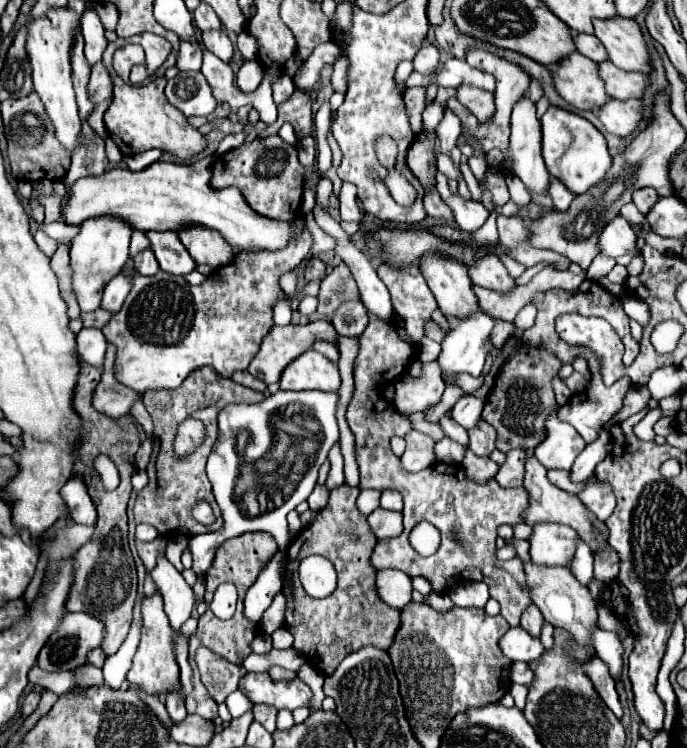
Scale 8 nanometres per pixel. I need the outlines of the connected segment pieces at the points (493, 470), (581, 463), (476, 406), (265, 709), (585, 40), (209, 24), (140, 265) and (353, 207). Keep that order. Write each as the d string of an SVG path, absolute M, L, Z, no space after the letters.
M466 449L462 465L478 483L486 483L486 479L492 479L498 473L498 465L490 457L478 457L470 449Z
M602 431L602 435L598 435L594 443L586 445L584 451L576 457L570 469L572 483L584 483L588 477L592 477L594 467L606 457L606 451L610 451L610 433Z
M466 395L462 397L454 409L452 409L452 419L456 423L460 423L464 429L470 429L474 427L474 423L478 423L480 415L482 415L482 407L484 407L484 401L478 399L478 397L472 397L472 395Z
M254 705L252 707L252 713L254 713L254 719L260 721L268 731L274 731L276 729L276 713L278 713L276 707L270 707L270 705Z
M578 33L578 35L574 35L574 43L576 43L576 49L582 55L594 59L596 63L608 61L608 51L604 49L604 45L600 43L600 39L596 35L582 35L582 33Z
M200 3L198 9L194 11L194 23L200 31L220 29L222 27L222 23L218 23L218 15L214 15L214 9L206 7L206 3Z
M150 249L142 251L140 255L134 257L134 267L140 275L156 275L158 273L158 261L154 259L154 253Z
M342 183L340 191L340 217L342 221L362 221L360 207L356 203L356 187L352 183Z

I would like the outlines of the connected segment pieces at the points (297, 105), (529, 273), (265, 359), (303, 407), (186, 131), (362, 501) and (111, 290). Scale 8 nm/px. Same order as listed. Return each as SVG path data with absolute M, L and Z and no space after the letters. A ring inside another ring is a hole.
M294 91L288 101L278 105L278 121L268 125L260 137L276 135L282 123L290 123L294 129L302 131L304 137L312 135L312 99L304 91Z
M538 263L538 265L534 265L534 267L528 267L528 269L516 279L516 283L518 283L518 285L526 285L526 283L528 283L538 271L542 271L544 267L554 267L554 265L550 265L550 263Z
M316 319L316 321L310 321L308 325L286 325L286 327L276 327L276 325L274 325L274 327L270 329L270 333L264 337L262 347L260 347L256 359L250 363L248 371L250 371L256 379L264 381L266 385L278 383L282 371L284 371L298 355L302 355L304 351L312 349L314 341L328 341L328 343L332 343L332 345L338 343L338 333L336 333L336 329L332 327L330 321L326 321L326 319Z
M278 391L270 397L266 397L262 403L258 405L226 405L220 415L218 415L218 425L220 425L220 431L218 431L218 439L212 447L212 453L208 457L208 465L206 465L206 473L208 473L208 479L214 487L214 497L216 497L216 503L220 505L220 511L224 513L224 527L214 531L214 533L204 533L204 535L194 535L190 537L190 551L192 551L192 557L194 557L194 565L192 569L196 573L206 573L210 569L210 563L214 559L214 551L230 537L236 537L236 535L244 535L248 531L266 531L266 533L272 533L274 539L278 541L278 547L284 551L288 549L290 545L290 537L288 537L288 521L286 521L286 515L288 511L292 511L300 501L306 501L308 495L312 493L316 481L318 481L318 469L320 465L326 461L328 457L328 451L330 447L338 441L338 423L336 423L336 403L338 403L338 395L326 395L324 391ZM244 465L254 465L256 471L258 471L258 477L260 475L266 475L266 473L282 473L288 481L288 493L284 497L284 503L282 507L276 507L274 511L268 511L264 515L260 515L256 509L252 509L250 505L246 505L244 501L244 495L250 495L248 489L244 489L242 485L242 469Z
M140 33L140 35L134 35L134 37L128 37L128 41L124 39L118 39L116 43L108 43L106 51L104 51L104 63L106 63L106 69L110 71L110 77L114 81L114 101L112 105L108 107L108 111L104 113L104 123L106 123L106 129L110 133L110 137L116 141L116 145L120 147L120 151L130 157L130 155L136 155L136 153L142 153L142 151L148 151L148 149L162 149L182 161L188 161L192 157L196 157L198 153L202 153L206 149L206 137L194 127L188 123L188 119L176 109L176 107L170 107L170 103L166 101L166 95L164 95L164 87L166 87L166 79L156 79L148 85L132 85L132 83L124 83L116 71L112 69L112 55L118 47L126 45L126 43L140 43L142 45L142 37L148 35L148 37L158 37L154 33Z
M360 491L356 505L358 505L358 511L362 515L370 515L380 505L378 501L380 501L380 493L378 491Z
M124 269L120 275L116 275L104 289L104 297L102 297L102 303L100 307L110 311L110 313L118 313L130 287L132 287L132 279L134 279L136 271L134 269Z

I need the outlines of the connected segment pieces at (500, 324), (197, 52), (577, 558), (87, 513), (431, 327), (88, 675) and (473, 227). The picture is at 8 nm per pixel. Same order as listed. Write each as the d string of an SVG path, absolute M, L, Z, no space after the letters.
M496 319L496 325L494 325L492 333L490 333L492 347L494 347L494 349L502 349L504 343L506 343L510 337L514 337L514 333L516 333L514 323L504 321L504 319Z
M180 39L180 51L176 59L176 67L180 71L200 71L202 67L202 49L194 41Z
M580 541L580 545L578 545L578 551L576 551L576 555L574 555L574 561L572 561L572 565L570 565L570 573L578 579L578 583L580 585L588 585L590 581L592 581L592 563L594 563L594 559L592 559L592 551Z
M72 477L62 489L60 495L64 499L64 505L68 509L68 515L74 523L82 523L82 525L94 525L96 523L96 507L86 491L86 487L82 485L82 479Z
M428 319L426 323L424 323L424 333L426 333L426 337L430 337L430 339L434 339L434 341L442 341L444 339L444 335L446 335L446 331L442 331L442 327L438 325L438 323L434 323L432 319Z
M86 663L86 665L82 665L80 669L74 669L74 681L76 681L76 685L82 685L82 687L104 685L102 669L94 667L92 663Z
M438 173L436 179L438 179L436 189L438 189L440 197L452 207L458 227L460 227L462 231L466 231L466 233L478 231L478 229L486 223L486 219L490 217L490 211L488 211L482 203L464 201L460 195L452 195L450 189L448 189L448 177L446 177L444 173Z

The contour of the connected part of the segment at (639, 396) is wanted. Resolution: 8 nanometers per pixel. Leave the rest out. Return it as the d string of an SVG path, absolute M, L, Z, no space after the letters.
M644 385L632 387L632 389L628 391L628 395L624 397L622 409L620 409L614 417L610 417L610 423L620 423L620 421L628 419L630 415L642 411L642 409L648 405L648 401L650 401L650 391L648 391Z

